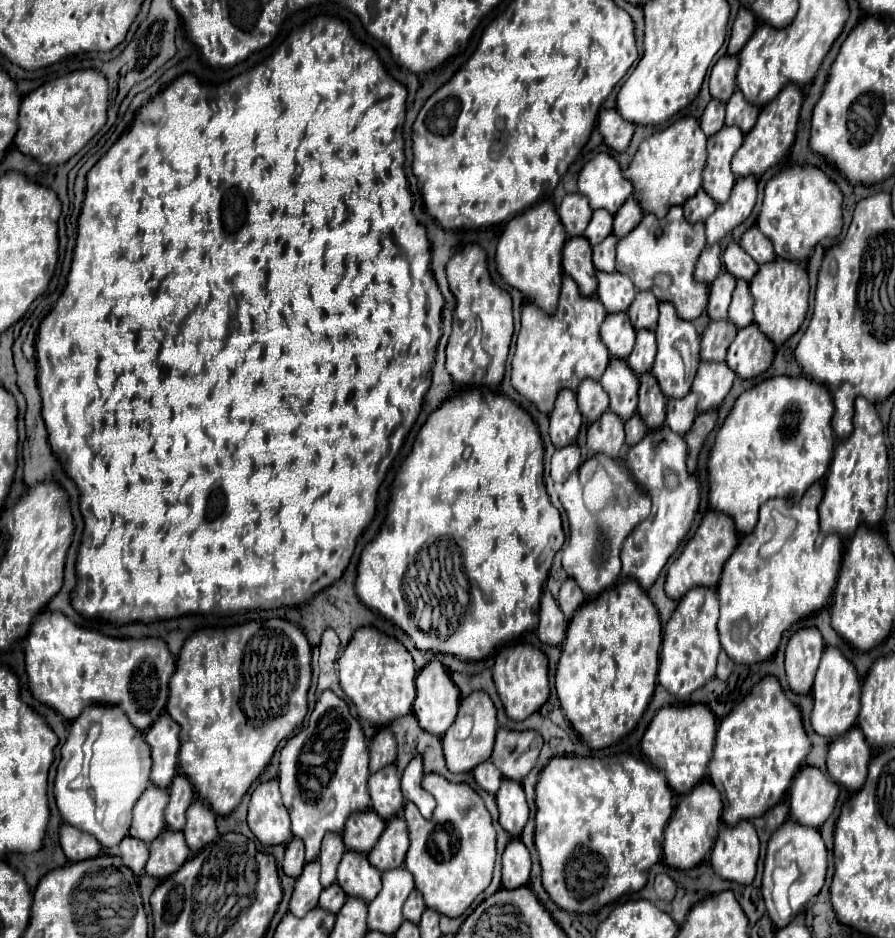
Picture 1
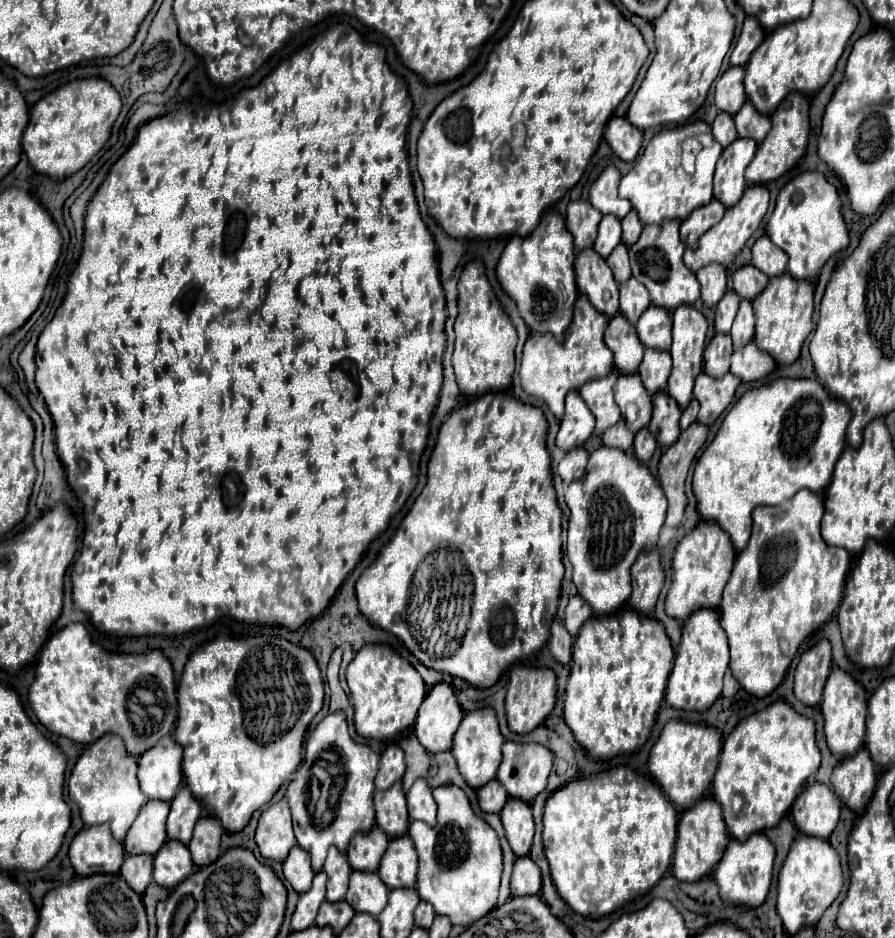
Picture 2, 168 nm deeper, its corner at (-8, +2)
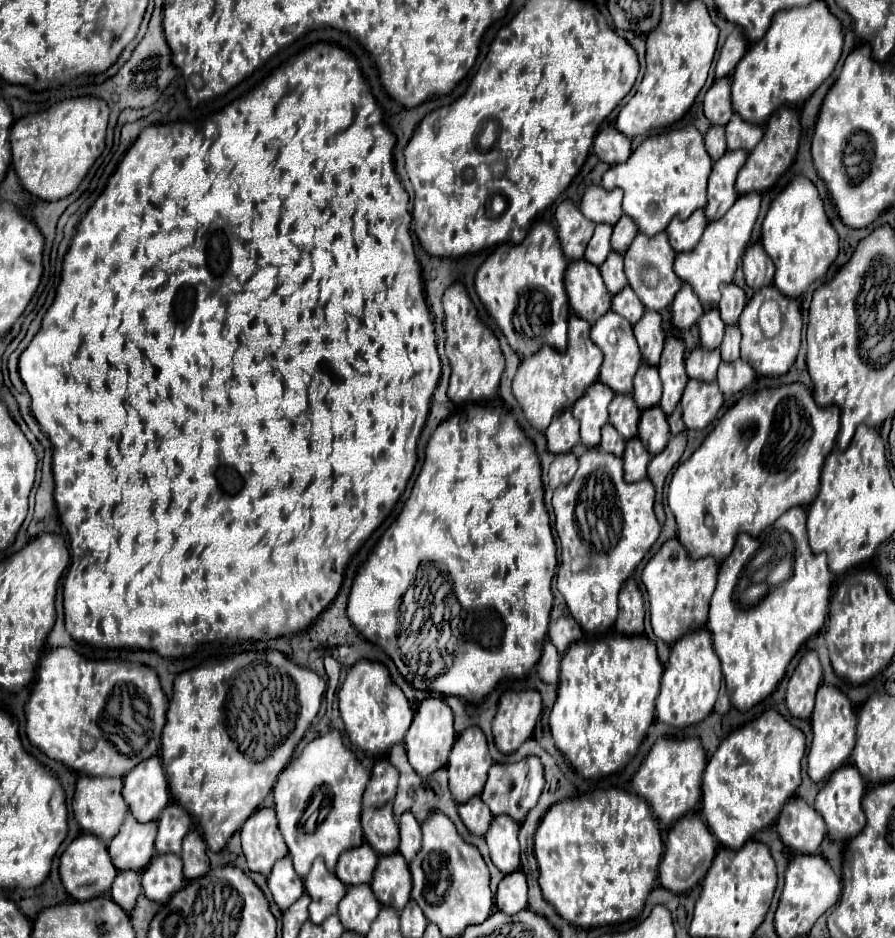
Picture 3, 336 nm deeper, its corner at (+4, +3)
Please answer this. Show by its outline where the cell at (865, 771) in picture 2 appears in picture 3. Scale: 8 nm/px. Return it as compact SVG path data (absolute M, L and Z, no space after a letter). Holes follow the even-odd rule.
M852 765L838 767L828 777L826 787L820 789L814 807L824 817L830 839L844 839L844 841L848 841L848 839L852 839L852 835L862 831L862 827L866 823L866 817L864 817L864 811L862 811L862 795L864 795L864 791L866 791L866 783L864 783L862 775L856 771L856 767L852 767Z

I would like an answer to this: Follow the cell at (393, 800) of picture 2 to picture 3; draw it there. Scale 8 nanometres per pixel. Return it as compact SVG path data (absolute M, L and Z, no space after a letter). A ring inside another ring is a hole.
M392 803L382 807L368 807L362 811L362 829L366 843L372 845L376 853L392 853L398 851L398 819L392 811Z

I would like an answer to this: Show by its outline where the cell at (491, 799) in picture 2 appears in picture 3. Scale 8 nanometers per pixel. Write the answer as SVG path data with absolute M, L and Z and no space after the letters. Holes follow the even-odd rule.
M476 795L470 797L466 803L462 803L458 807L460 817L464 821L464 825L474 833L474 835L484 835L492 823L492 813L488 811L488 805L484 805L484 801Z

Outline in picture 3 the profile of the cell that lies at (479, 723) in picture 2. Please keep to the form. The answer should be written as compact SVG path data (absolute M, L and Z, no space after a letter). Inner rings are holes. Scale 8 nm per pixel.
M468 727L458 737L450 751L448 773L450 793L458 803L466 803L470 797L480 795L488 767L492 765L488 753L488 741L480 727Z

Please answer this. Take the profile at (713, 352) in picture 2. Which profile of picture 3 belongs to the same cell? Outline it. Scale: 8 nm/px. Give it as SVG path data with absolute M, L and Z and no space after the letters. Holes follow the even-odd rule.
M696 347L686 359L686 371L690 379L698 381L714 381L716 369L722 363L718 349L704 349Z

